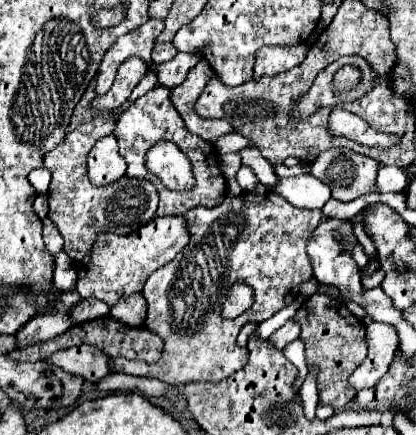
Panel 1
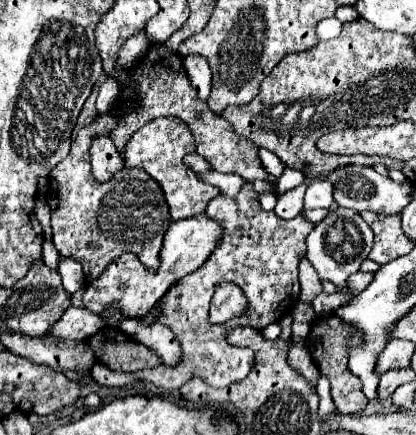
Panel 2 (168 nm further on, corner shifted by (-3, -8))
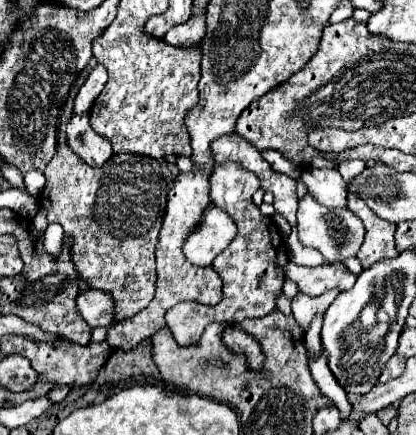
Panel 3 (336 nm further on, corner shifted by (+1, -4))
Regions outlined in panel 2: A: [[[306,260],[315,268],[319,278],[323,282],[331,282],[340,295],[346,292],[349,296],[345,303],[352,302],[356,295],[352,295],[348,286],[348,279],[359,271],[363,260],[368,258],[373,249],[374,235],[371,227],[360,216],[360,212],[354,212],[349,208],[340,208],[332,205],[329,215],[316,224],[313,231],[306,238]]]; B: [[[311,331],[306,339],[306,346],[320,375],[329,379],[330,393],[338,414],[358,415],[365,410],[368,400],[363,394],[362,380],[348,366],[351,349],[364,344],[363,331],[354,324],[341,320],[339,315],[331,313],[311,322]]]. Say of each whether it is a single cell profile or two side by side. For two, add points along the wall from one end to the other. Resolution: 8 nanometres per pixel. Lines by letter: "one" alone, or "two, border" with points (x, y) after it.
A: one
B: one

